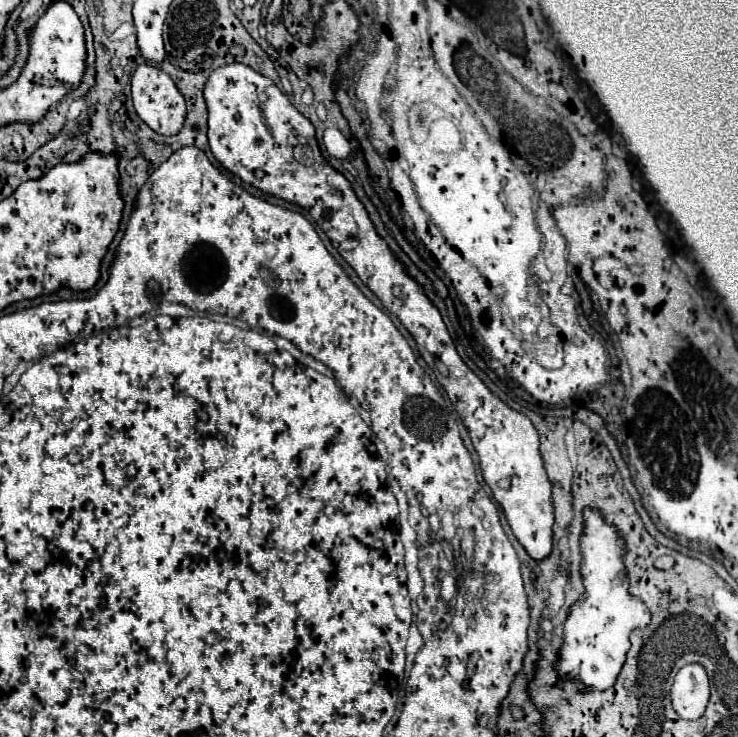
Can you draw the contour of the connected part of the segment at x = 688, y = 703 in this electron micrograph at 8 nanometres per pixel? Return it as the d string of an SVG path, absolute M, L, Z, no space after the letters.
M691 663L679 669L671 687L673 709L683 719L699 719L709 703L709 677L703 665Z

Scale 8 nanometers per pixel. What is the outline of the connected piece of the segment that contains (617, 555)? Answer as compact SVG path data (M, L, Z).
M585 509L585 531L581 535L581 553L583 553L583 563L581 563L581 573L583 573L583 583L585 583L585 601L577 603L571 607L569 617L565 621L565 643L559 649L559 661L557 661L557 671L561 677L577 679L587 687L597 687L597 689L607 689L615 683L623 663L625 663L625 651L629 649L629 633L637 627L645 627L651 621L649 609L643 605L643 601L631 597L627 593L627 579L625 579L625 569L621 563L623 555L623 539L615 533L615 527L607 525L597 511Z

